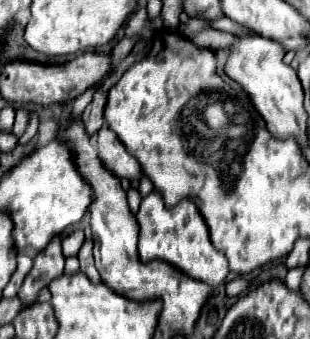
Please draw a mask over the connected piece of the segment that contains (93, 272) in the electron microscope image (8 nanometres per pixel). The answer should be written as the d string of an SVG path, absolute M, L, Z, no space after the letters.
M92 242L82 244L82 248L78 252L78 260L80 260L80 270L90 278L90 282L98 284L100 276L98 276L98 270L94 266L94 258L92 258Z

